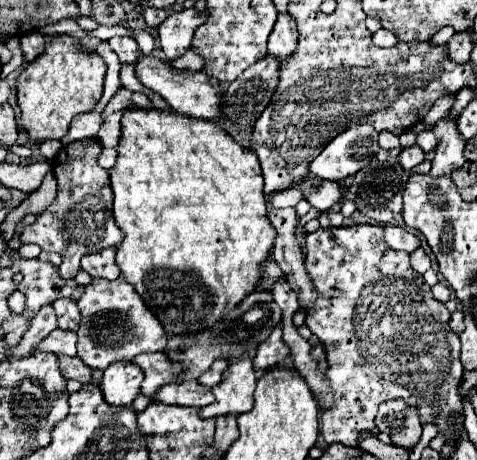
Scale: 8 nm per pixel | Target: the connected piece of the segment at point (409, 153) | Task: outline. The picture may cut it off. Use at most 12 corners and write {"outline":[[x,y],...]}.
{"outline":[[418,145],[404,147],[398,161],[406,171],[424,161]]}

